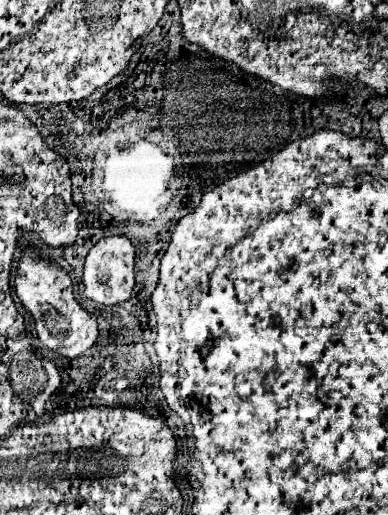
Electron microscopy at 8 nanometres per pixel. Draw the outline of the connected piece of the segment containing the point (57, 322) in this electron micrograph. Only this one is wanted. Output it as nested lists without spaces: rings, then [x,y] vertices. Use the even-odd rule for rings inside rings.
[[[28,251],[28,255],[18,263],[16,295],[20,297],[22,305],[32,313],[36,321],[36,337],[48,349],[68,359],[74,359],[86,353],[96,343],[98,325],[90,317],[90,313],[82,309],[82,305],[74,299],[70,275],[58,265],[44,261],[36,257],[32,251]]]

